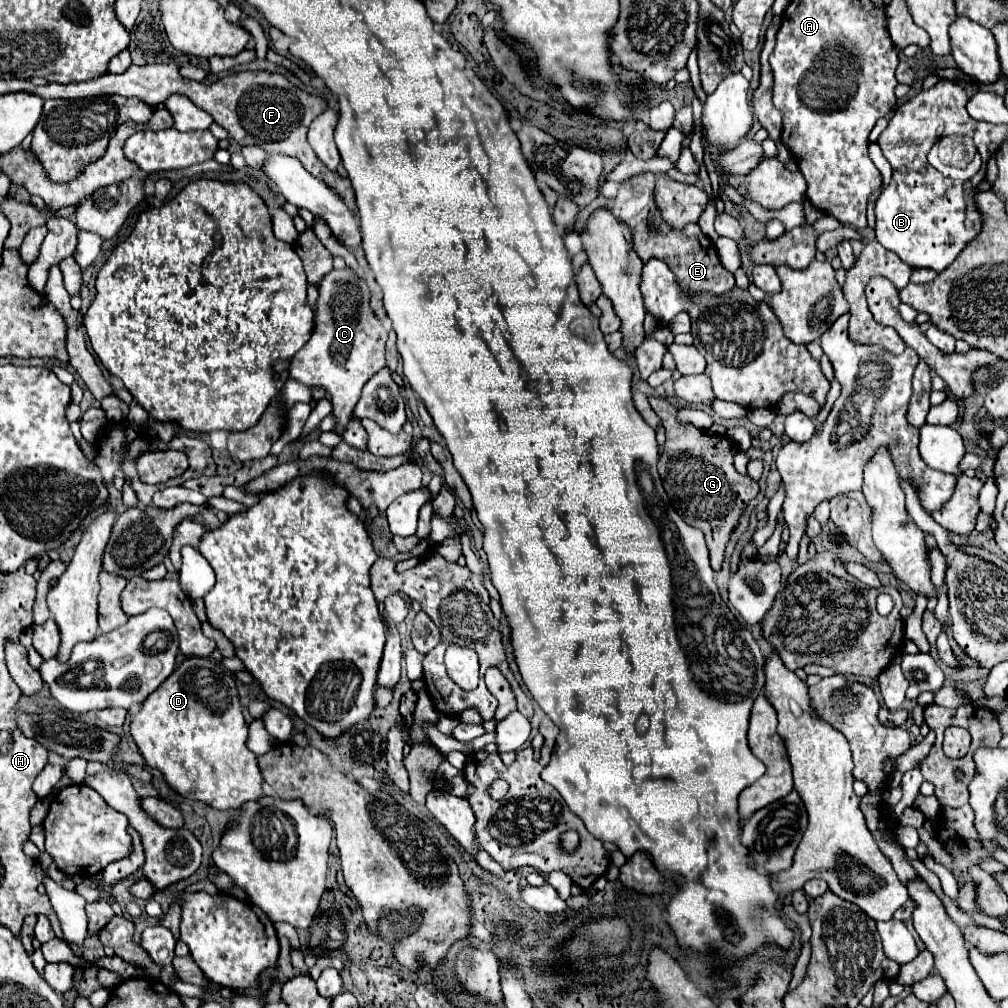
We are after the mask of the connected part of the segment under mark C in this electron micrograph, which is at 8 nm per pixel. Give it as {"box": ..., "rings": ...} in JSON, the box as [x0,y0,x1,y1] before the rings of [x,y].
{"box":[291,267,387,427],"rings":[[[347,267],[331,271],[319,285],[315,331],[291,359],[291,377],[305,377],[307,387],[341,387],[341,427],[345,427],[353,419],[363,385],[385,367],[385,341],[387,331],[369,307],[367,283]]]}

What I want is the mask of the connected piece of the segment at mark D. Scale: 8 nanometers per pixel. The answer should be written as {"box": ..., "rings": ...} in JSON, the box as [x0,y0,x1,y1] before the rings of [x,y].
{"box":[131,657,263,809],"rings":[[[187,657],[141,705],[131,721],[131,735],[149,767],[159,769],[165,781],[183,797],[203,801],[215,809],[239,809],[245,801],[263,795],[263,777],[257,767],[257,755],[245,747],[247,725],[241,713],[235,679],[207,657]]]}

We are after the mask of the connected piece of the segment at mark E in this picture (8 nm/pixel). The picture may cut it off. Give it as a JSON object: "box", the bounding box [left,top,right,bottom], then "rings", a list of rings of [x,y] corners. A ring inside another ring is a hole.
{"box":[611,173,735,299],"rings":[[[643,173],[637,177],[631,177],[629,181],[621,183],[619,193],[615,197],[615,205],[611,213],[629,225],[633,233],[633,249],[641,257],[641,261],[649,261],[649,257],[657,257],[659,261],[665,261],[669,269],[673,271],[677,285],[681,289],[683,299],[691,299],[695,295],[721,295],[735,287],[735,279],[729,271],[725,271],[717,259],[717,249],[709,237],[703,235],[701,227],[697,223],[689,223],[683,231],[671,231],[663,221],[653,201],[653,187],[655,177],[653,173]]]}

